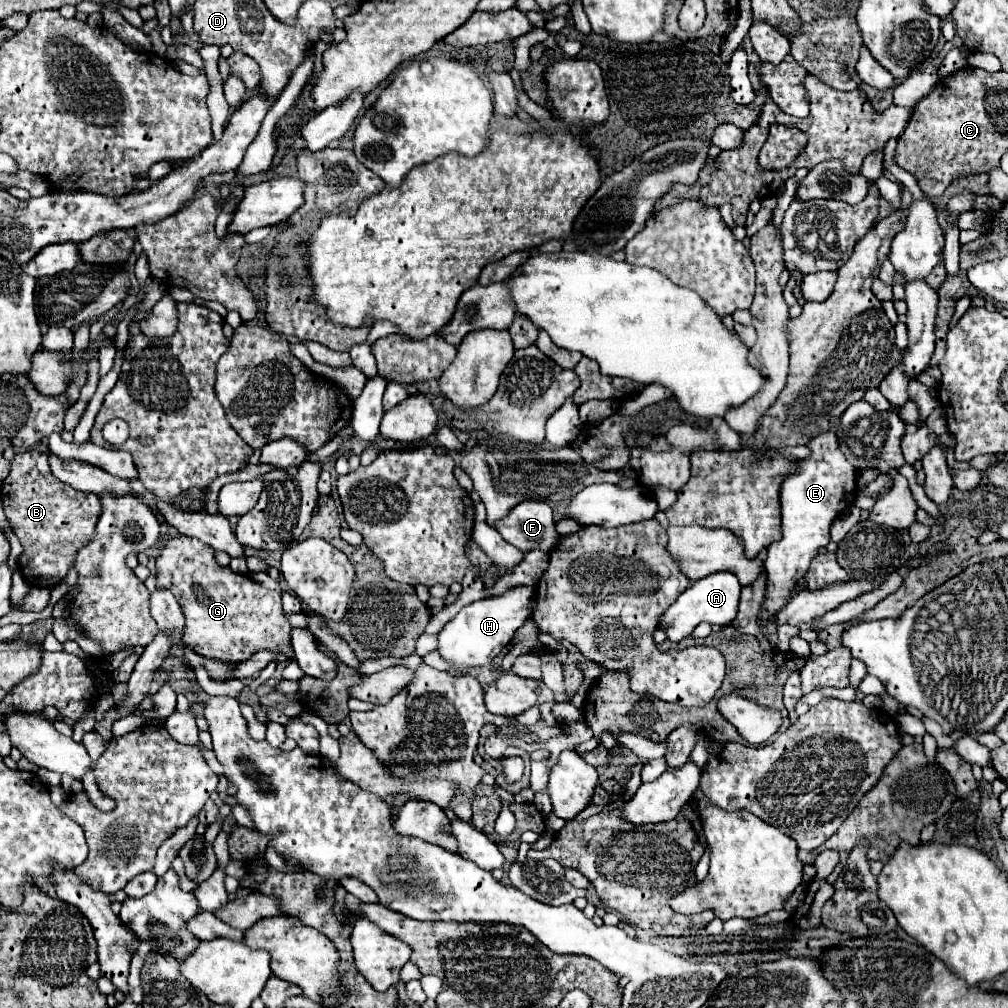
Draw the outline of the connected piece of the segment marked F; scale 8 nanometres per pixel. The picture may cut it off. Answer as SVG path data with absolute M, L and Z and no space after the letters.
M527 500L515 506L507 518L497 522L497 532L521 552L543 550L551 552L551 546L561 540L553 524L553 512L547 502Z

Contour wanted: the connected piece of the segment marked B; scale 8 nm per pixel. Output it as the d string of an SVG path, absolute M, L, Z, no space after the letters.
M43 444L15 454L11 472L1 486L5 516L23 546L23 554L17 560L19 570L25 582L37 588L53 588L63 582L75 552L91 540L101 514L101 502L95 494L77 492L51 474L47 454L49 450Z

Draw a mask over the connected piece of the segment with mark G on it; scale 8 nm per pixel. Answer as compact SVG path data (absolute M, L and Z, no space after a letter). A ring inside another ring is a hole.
M179 536L171 538L157 558L157 586L161 586L161 562L185 562L169 580L169 590L175 594L185 614L181 642L201 656L233 664L247 660L261 648L283 650L287 658L293 658L293 652L287 648L289 622L283 618L281 590L269 590L251 576L221 568L213 554L215 550L207 544Z

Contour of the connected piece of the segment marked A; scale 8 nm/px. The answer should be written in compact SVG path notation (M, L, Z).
M715 572L709 574L697 582L693 582L659 618L659 628L667 632L667 638L671 642L679 642L681 638L691 636L697 624L709 622L709 624L719 624L727 626L735 620L737 614L737 604L739 604L739 592L741 584L731 572Z

